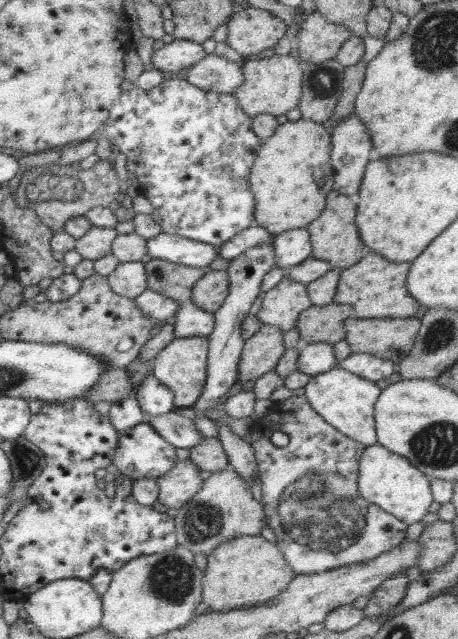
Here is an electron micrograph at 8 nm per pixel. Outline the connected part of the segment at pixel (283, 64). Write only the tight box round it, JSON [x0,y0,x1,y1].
[235,55,306,119]

